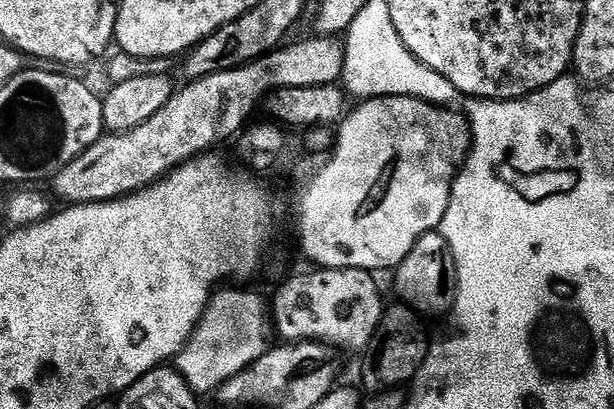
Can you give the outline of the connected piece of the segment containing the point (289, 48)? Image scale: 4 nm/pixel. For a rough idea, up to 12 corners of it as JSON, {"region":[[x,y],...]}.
{"region":[[320,35],[174,90],[53,176],[106,203],[225,143],[281,87],[323,87],[345,45]]}

